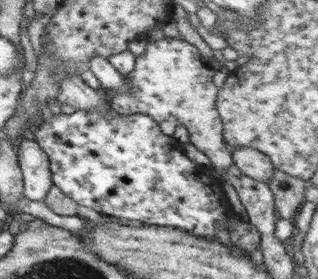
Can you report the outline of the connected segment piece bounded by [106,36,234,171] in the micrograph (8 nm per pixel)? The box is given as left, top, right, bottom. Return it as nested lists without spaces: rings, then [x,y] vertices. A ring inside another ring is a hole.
[[[164,37],[149,40],[146,53],[135,58],[134,71],[126,77],[128,92],[106,90],[108,101],[120,115],[147,114],[160,125],[161,131],[173,135],[176,126],[184,125],[190,135],[190,143],[200,149],[218,171],[230,168],[231,148],[224,140],[223,124],[217,109],[218,88],[212,78],[215,68],[202,57],[198,48],[182,38]]]

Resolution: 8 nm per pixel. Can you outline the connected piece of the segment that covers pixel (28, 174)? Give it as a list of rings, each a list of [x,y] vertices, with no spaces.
[[[22,139],[17,157],[23,174],[23,196],[30,201],[44,201],[48,190],[54,186],[46,152],[36,141]]]

